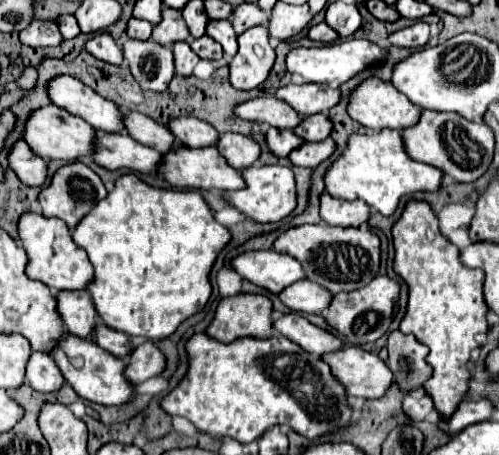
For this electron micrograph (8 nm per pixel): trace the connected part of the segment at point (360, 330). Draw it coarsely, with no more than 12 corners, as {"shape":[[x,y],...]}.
{"shape":[[399,284],[333,294],[323,318],[355,346],[389,332]]}

